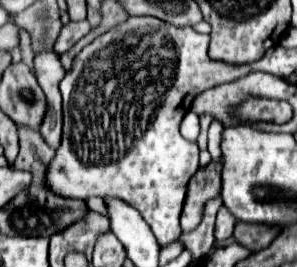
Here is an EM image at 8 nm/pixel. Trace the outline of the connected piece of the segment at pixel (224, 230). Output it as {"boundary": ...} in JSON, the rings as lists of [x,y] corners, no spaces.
{"boundary":[[[221,206],[217,212],[217,224],[215,224],[215,238],[225,240],[233,234],[233,228],[237,224],[237,218],[229,212],[229,208]]]}

